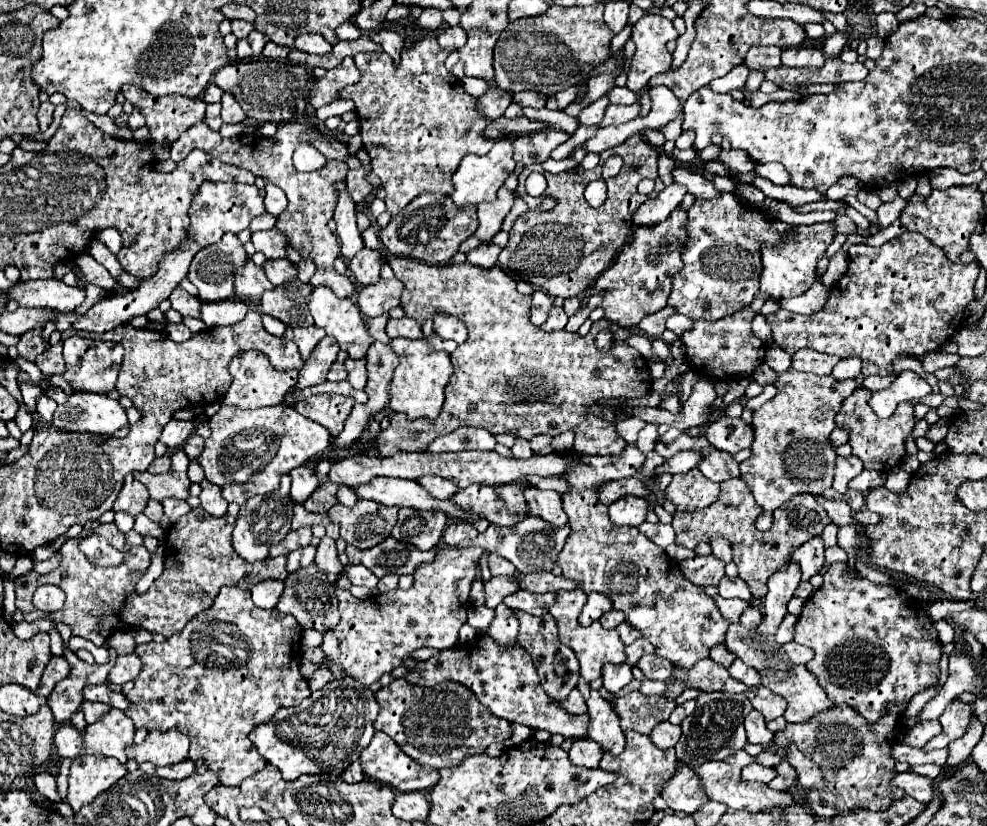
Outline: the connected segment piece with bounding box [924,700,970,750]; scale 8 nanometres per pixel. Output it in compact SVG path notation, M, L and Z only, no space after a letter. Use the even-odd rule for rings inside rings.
M952 700L944 714L940 716L940 724L942 724L942 732L932 738L924 750L936 750L936 748L948 748L948 744L956 738L962 738L968 724L970 724L970 704L960 702L960 700Z

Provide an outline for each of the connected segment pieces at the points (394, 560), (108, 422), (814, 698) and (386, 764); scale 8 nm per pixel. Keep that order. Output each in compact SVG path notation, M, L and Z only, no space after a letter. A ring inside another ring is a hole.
M392 536L386 538L382 544L368 548L368 550L346 546L346 554L350 558L350 564L362 564L368 570L372 570L378 578L382 578L386 574L394 574L394 572L398 576L414 574L414 570L420 564L434 562L438 552L440 552L438 548L422 552L414 544L396 540Z
M72 392L68 400L56 408L50 424L68 432L110 436L122 426L128 426L128 418L120 402L108 398L106 394Z
M730 624L724 646L728 650L732 650L732 654L736 654L736 658L740 658L744 664L752 666L760 674L762 684L766 688L780 694L788 702L788 708L784 712L786 722L804 722L804 720L812 718L814 714L834 706L828 700L828 696L824 694L816 676L810 674L806 670L806 666L794 666L792 662L788 662L784 648L774 638L764 638L764 634L760 634L758 630L748 630L742 624Z
M376 732L370 746L362 750L360 754L360 762L362 762L362 770L370 780L376 782L384 782L388 786L392 786L398 792L428 792L432 786L436 786L438 772L428 768L428 766L420 766L416 762L412 762L412 758L404 756L404 752L400 750L400 746L396 746L396 742L392 742L392 738L384 736L382 732Z

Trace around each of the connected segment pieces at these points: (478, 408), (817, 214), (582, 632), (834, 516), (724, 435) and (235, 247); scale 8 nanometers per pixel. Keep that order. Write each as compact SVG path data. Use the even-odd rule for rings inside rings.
M390 258L390 268L394 270L394 278L404 284L400 306L404 308L406 316L424 322L432 318L438 310L458 316L468 328L468 340L458 345L450 355L454 364L454 376L446 386L446 400L442 412L436 420L419 418L406 420L404 414L394 414L390 426L380 430L374 438L374 444L380 456L394 456L398 452L426 452L430 442L442 434L448 434L460 426L478 426L486 428L490 434L514 434L516 438L530 440L538 434L556 436L564 430L574 432L574 448L584 454L620 454L626 448L624 438L618 436L614 422L608 422L600 416L588 414L590 406L598 406L600 400L612 398L644 398L652 390L652 376L646 360L642 354L626 344L630 330L618 326L605 318L592 324L592 330L586 336L570 334L566 330L558 332L542 332L538 326L530 322L530 296L524 296L516 290L516 282L494 266L490 270L472 266L470 262L464 264L448 264L448 266L428 266L414 258ZM610 328L616 334L616 344L608 352L600 352L594 346L594 338L600 330ZM568 398L574 398L572 416L568 416Z
M770 197L764 201L764 209L768 214L789 225L810 225L817 222L830 222L836 217L834 211L814 211L806 214L799 214L793 207Z
M578 590L576 594L558 594L552 610L550 610L550 616L556 618L556 624L558 624L558 636L560 636L560 642L566 644L568 648L574 650L578 662L580 662L580 674L586 682L592 682L596 678L600 678L600 670L604 664L612 662L612 664L620 664L620 662L626 662L626 654L624 654L624 646L620 642L620 636L616 629L606 630L602 628L599 621L593 622L590 626L584 627L578 624L578 614L584 606L584 598L586 594L582 590Z
M816 494L816 500L824 506L824 510L828 512L830 520L836 524L836 526L846 526L846 524L852 524L854 518L850 514L850 506L846 502L834 502L834 500L826 500L822 494Z
M720 416L716 422L706 426L704 436L708 442L724 452L736 454L744 448L750 448L754 442L754 428L746 424L742 418Z
M228 232L224 238L200 250L190 264L188 280L198 288L204 302L220 302L232 298L232 274L246 262L246 250L236 234Z

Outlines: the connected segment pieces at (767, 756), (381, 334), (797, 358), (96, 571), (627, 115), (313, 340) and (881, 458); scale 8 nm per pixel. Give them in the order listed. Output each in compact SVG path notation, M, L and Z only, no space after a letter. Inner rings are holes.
M764 750L764 752L760 752L760 754L754 758L754 762L756 762L756 764L760 764L760 766L774 768L776 764L780 764L780 762L782 762L782 758L780 758L780 756L776 756L776 754L772 754L772 752L768 752L768 750Z
M382 314L382 316L378 316L378 318L372 318L370 322L368 322L368 332L370 332L370 336L374 338L374 340L380 340L380 342L390 342L390 338L386 336L386 322L390 320L390 316L388 314Z
M802 348L796 354L792 354L792 368L800 370L800 372L812 372L812 374L824 376L824 374L830 374L836 364L838 364L836 356L820 354L820 352L808 350L808 348Z
M200 506L192 508L184 514L176 524L168 528L166 538L166 560L162 576L144 592L136 594L136 586L130 582L132 572L144 572L150 566L150 554L144 546L128 546L128 556L116 568L94 568L86 556L78 550L82 534L78 538L68 538L62 546L62 564L52 574L36 574L30 572L26 576L16 578L16 608L24 612L24 618L36 620L50 616L54 622L64 622L72 628L74 636L82 636L96 646L102 646L114 632L118 630L138 630L144 628L148 632L162 632L166 638L170 634L180 632L188 620L192 620L198 612L204 612L212 606L216 594L222 586L240 586L250 590L258 582L266 578L284 580L286 572L286 556L266 558L260 562L246 562L232 550L230 534L232 534L234 518L220 516L214 518L206 514ZM42 584L56 584L64 590L66 602L58 612L40 612L32 606L32 594Z
M608 104L606 114L600 122L600 128L610 126L610 124L624 124L630 122L632 118L640 116L640 104L632 104L632 106L622 106L622 104Z
M310 326L310 328L286 328L284 332L284 340L292 340L298 350L300 350L300 356L302 360L309 358L310 352L314 350L314 346L324 338L324 330L316 328L316 326Z
M858 388L854 394L850 394L844 402L840 412L836 414L836 426L846 428L850 436L852 454L858 456L864 462L866 470L880 470L890 472L894 466L898 466L906 456L906 438L910 436L916 420L914 420L914 402L904 402L900 408L896 408L894 416L882 420L874 414L874 410L868 406L868 398L872 396L870 390Z

